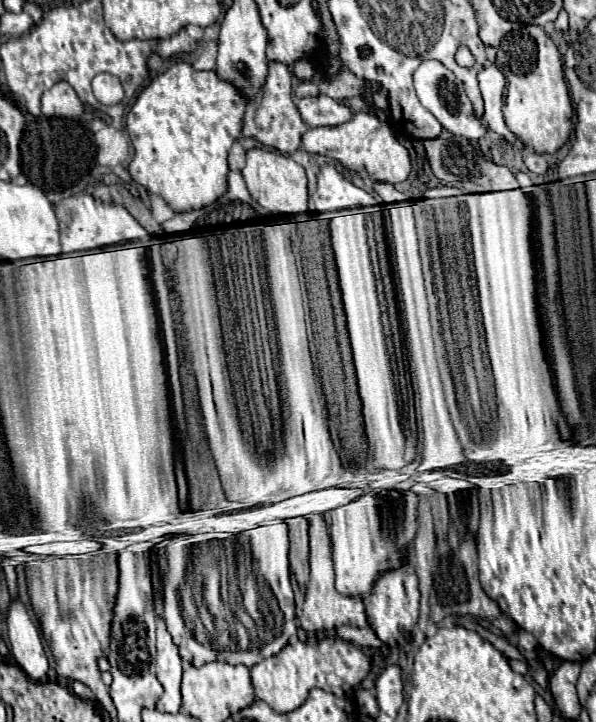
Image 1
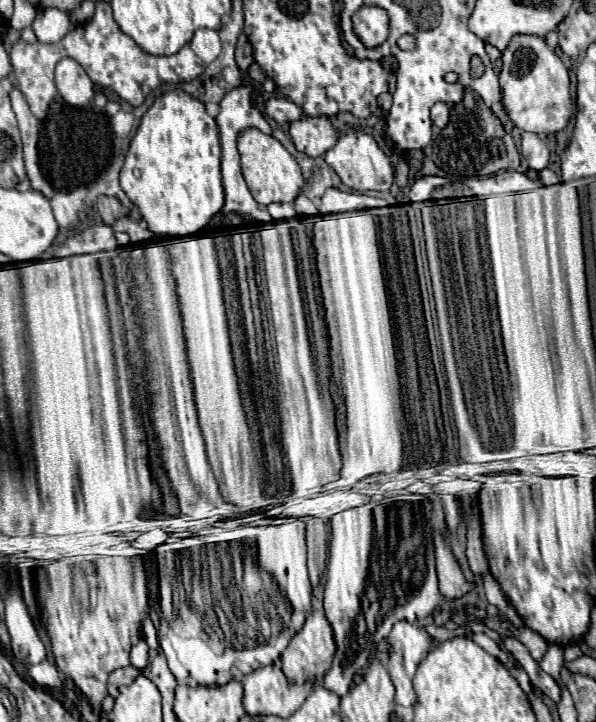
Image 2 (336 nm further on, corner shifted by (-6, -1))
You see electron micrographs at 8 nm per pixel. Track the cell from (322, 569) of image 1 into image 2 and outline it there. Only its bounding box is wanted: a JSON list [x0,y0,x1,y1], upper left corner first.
[282,611,336,685]

